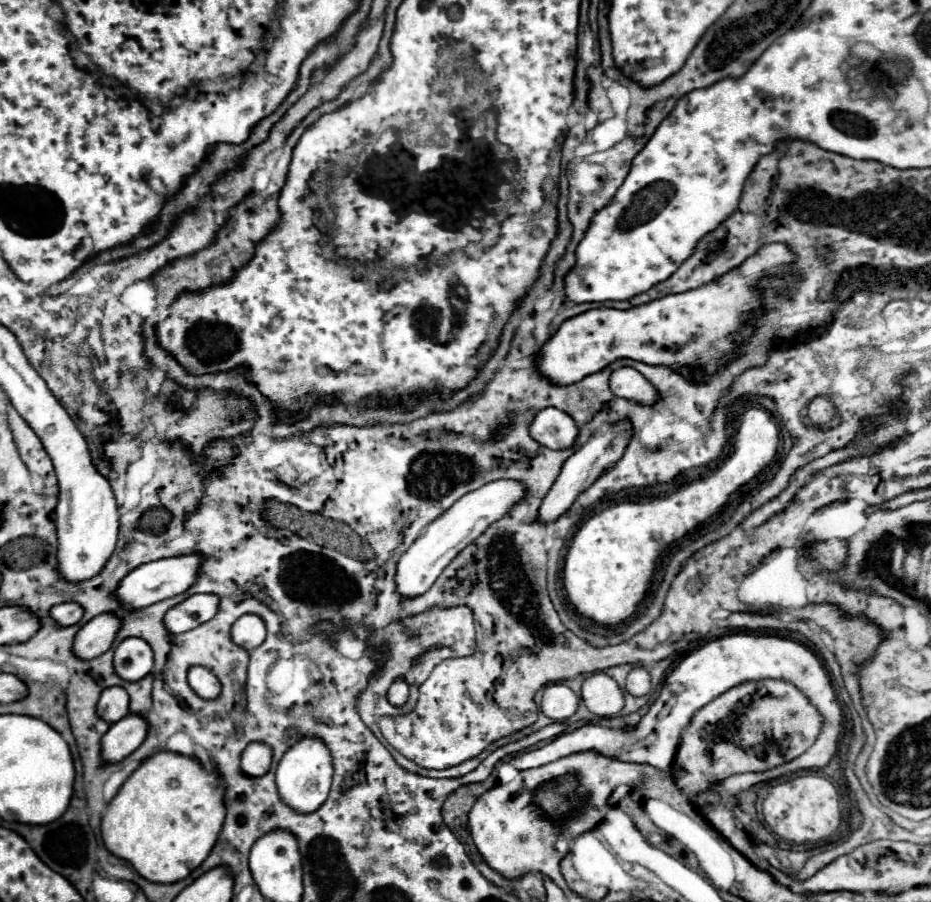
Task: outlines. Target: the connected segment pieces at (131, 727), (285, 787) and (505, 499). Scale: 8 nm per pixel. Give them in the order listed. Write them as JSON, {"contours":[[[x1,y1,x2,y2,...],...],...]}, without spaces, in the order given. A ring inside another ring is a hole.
{"contours":[[[129,713,113,723,103,735,103,763,119,763,131,755,147,737,147,721,141,715]],[[305,737,297,745,293,745,279,761,275,783,279,797,285,805,289,805,297,813,313,813,325,803,331,787,331,777,333,777,333,765,329,749,323,745,321,739]],[[499,479,499,481,483,485,481,489,469,491,459,501,455,501,443,515,439,515,433,523,427,525,425,535,419,537,409,547,409,551,403,553,403,557,399,559,395,583,397,583,397,591,401,593,401,597,423,595,435,583,441,571,453,561,453,557,459,551,463,551,469,543,473,543,491,523,505,517,511,505,521,501,523,495,525,495,525,489,519,481]]]}

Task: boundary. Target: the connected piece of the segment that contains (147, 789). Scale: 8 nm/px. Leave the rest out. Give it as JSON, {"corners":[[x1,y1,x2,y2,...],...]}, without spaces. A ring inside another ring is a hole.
{"corners":[[159,751,129,775,119,793,107,805,107,811,101,821,101,835,109,853,131,863,143,879,151,883,177,883,185,879,193,869,197,869,203,859,207,859,211,847,219,837,223,819,223,789,217,783,217,773,213,769,203,767,197,759]]}

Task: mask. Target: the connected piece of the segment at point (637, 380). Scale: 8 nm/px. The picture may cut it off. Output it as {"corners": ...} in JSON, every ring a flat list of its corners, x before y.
{"corners":[[633,367,615,369,609,377,609,387,617,397,623,397,641,405,651,405,653,401,659,399,655,387]]}

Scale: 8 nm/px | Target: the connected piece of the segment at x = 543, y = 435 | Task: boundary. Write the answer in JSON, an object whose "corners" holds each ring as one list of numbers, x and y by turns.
{"corners":[[555,407,541,409,529,425,529,435,549,449,571,447,577,433,579,433,579,429,577,429,575,421,567,413,555,409]]}

